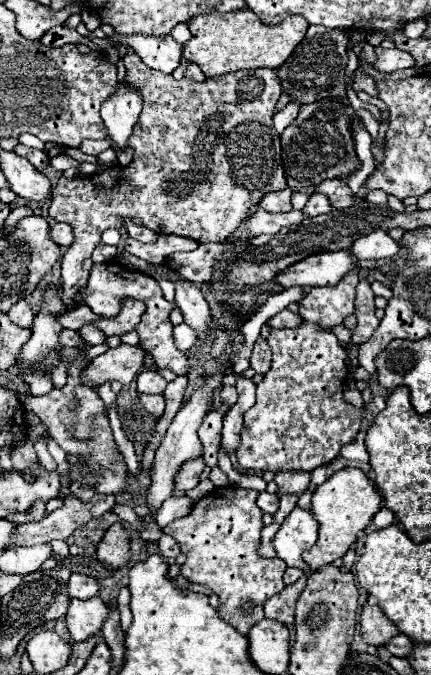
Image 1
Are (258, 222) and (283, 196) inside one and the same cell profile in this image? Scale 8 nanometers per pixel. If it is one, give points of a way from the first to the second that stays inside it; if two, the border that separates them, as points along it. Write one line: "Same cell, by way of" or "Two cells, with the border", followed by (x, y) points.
Two cells, with the border (258, 207), (263, 208), (264, 210), (266, 210), (266, 212), (273, 213), (291, 212), (293, 210)

